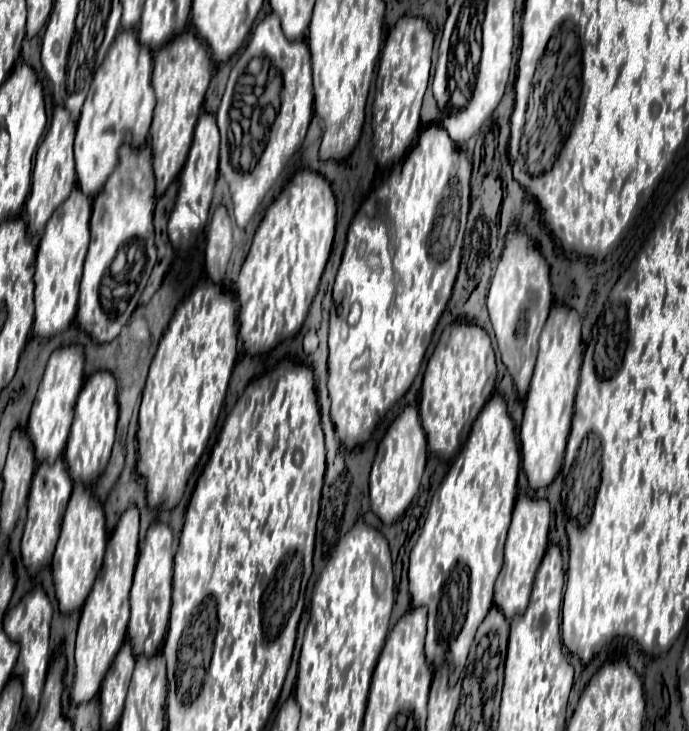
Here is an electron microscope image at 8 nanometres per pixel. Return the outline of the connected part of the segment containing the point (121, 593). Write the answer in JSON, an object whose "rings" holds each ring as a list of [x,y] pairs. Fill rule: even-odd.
{"rings":[[[128,506],[120,516],[114,532],[106,544],[106,560],[102,562],[102,572],[98,572],[98,580],[86,598],[80,614],[80,626],[76,636],[76,680],[72,688],[72,700],[76,704],[92,700],[102,684],[104,674],[108,672],[116,652],[120,650],[126,638],[128,624],[128,592],[132,586],[132,574],[138,558],[138,508]]]}

